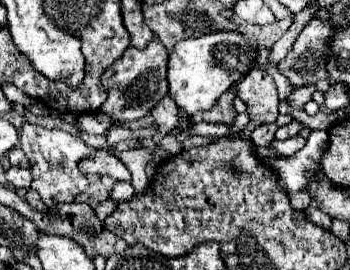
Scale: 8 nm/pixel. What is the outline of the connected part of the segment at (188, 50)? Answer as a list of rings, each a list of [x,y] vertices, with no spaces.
[[[212,33],[180,41],[168,59],[170,97],[176,101],[178,109],[190,117],[210,111],[230,85],[236,85],[246,73],[250,73],[250,69],[256,67],[256,57],[258,51],[238,33]]]

